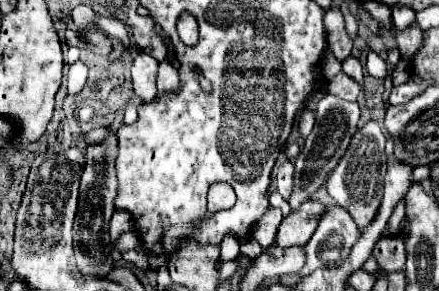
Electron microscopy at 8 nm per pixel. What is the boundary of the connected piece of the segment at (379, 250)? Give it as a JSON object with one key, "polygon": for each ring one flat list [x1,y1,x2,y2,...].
{"polygon":[[382,237,374,247,374,257,378,261,378,267,384,273,404,271,406,255,408,255,408,251,406,251,406,243,402,239]]}

